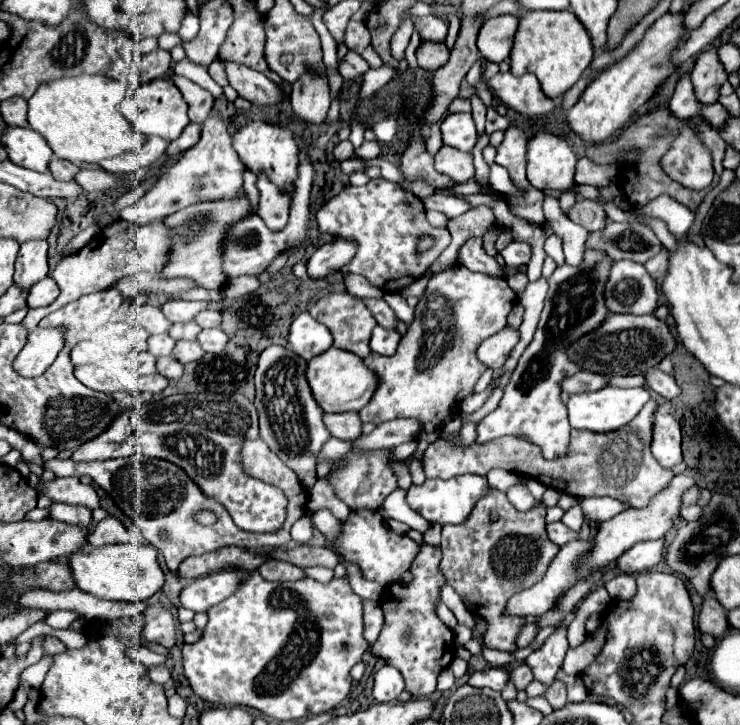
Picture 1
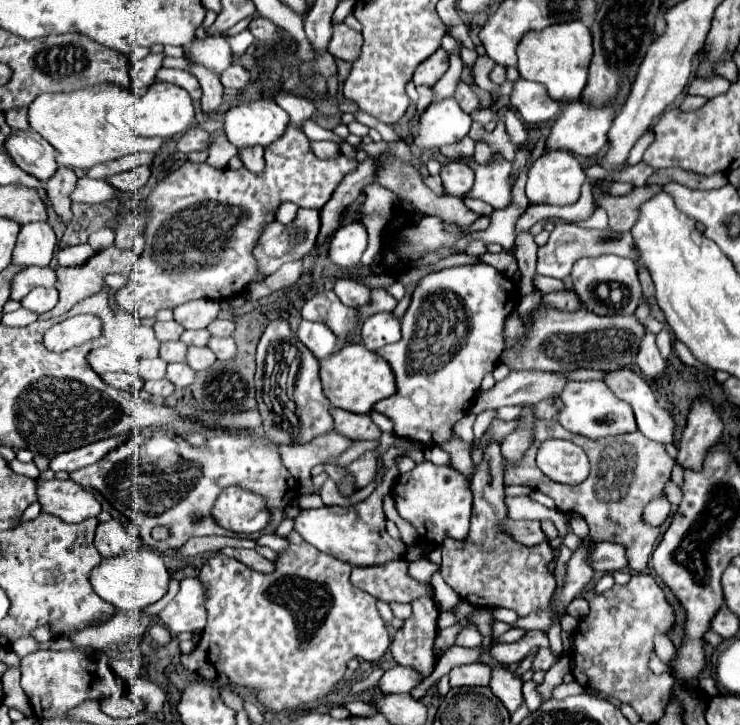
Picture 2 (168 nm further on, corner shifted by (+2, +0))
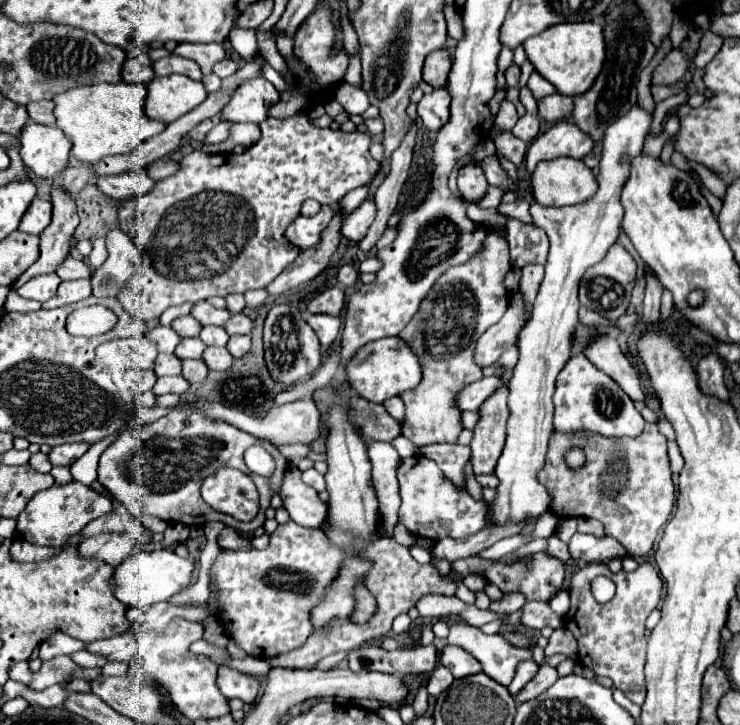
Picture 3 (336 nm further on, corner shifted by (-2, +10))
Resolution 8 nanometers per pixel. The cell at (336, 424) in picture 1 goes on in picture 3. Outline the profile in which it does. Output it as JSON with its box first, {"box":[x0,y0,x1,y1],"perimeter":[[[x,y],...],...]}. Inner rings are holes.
{"box":[350,398,400,442],"perimeter":[[[350,398],[350,410],[354,412],[354,424],[360,428],[366,440],[390,442],[400,434],[400,424],[386,412],[382,404],[366,402],[364,398]]]}

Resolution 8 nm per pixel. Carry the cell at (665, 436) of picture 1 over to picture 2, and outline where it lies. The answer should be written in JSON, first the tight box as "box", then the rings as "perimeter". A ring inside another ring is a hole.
{"box":[604,368,674,444],"perimeter":[[[620,368],[604,376],[608,388],[634,410],[638,430],[660,444],[674,440],[674,420],[672,416],[658,406],[648,382],[634,370]]]}

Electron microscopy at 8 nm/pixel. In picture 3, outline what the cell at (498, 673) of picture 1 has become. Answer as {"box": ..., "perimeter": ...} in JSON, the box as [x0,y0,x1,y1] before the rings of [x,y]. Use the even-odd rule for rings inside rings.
{"box":[440,646,482,678],"perimeter":[[[446,646],[440,654],[440,664],[446,666],[454,674],[454,678],[466,678],[482,672],[480,662],[460,646]]]}

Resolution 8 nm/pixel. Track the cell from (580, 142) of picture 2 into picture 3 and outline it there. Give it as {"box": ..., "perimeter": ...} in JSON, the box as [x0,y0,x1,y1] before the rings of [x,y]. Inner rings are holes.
{"box":[526,120,594,172],"perimeter":[[[560,120],[528,146],[526,170],[532,172],[540,160],[552,160],[558,156],[584,158],[592,148],[594,140],[588,132],[580,130],[572,120]]]}

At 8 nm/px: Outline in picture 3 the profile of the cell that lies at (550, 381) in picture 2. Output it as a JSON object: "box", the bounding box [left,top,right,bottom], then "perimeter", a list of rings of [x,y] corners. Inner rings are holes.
{"box":[456,374,506,410],"perimeter":[[[494,374],[490,378],[482,378],[470,386],[466,386],[466,390],[462,390],[462,394],[458,394],[456,402],[460,410],[478,410],[496,390],[504,388],[506,382]]]}

